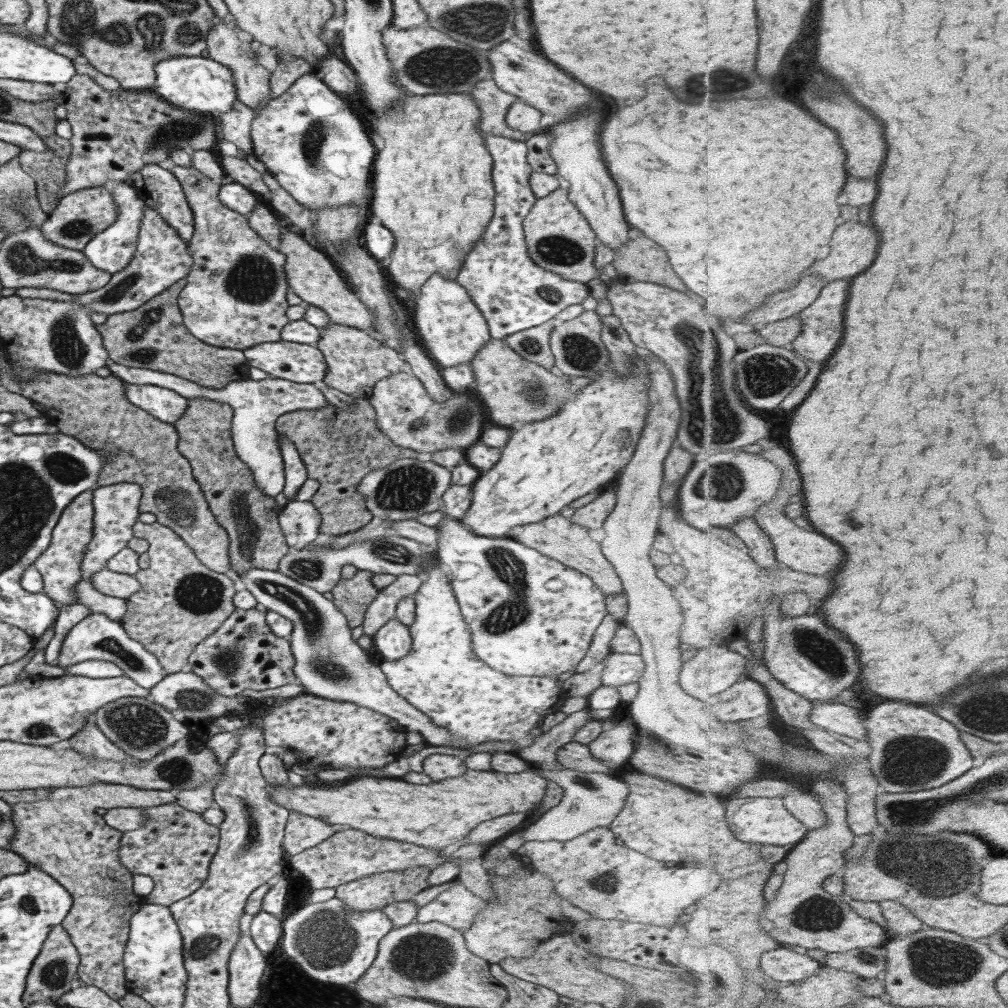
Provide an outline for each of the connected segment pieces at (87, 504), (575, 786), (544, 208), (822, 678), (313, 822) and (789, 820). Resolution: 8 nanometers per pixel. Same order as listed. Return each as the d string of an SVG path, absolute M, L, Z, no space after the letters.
M93 490L81 492L62 512L58 524L52 531L50 545L44 553L36 559L33 566L40 572L43 582L43 593L48 595L60 606L77 603L75 598L76 584L82 580L82 558L84 549L92 540L93 535Z
M534 766L528 770L539 774L547 781L556 781L558 786L563 788L563 798L554 808L540 815L537 822L523 830L522 838L525 842L544 840L566 842L594 828L609 828L625 807L629 795L629 785L624 780L618 779L615 774L610 775L608 772L606 774L580 772L566 768L543 771Z
M558 187L548 196L538 198L523 220L523 229L529 257L535 261L536 266L582 284L599 276L595 265L598 238L585 216L568 199L566 188Z
M777 597L769 602L764 611L766 620L765 661L768 668L786 688L798 692L800 696L818 703L832 703L839 694L848 690L862 676L862 662L858 658L856 644L830 628L822 616L804 615L786 617L782 601Z
M291 812L287 818L282 848L294 856L307 848L320 844L320 841L326 840L338 830L340 828L324 823L321 818Z
M784 797L776 798L737 798L727 799L728 820L732 820L732 828L736 828L736 836L744 842L756 844L773 844L776 846L799 845L811 832L811 828L804 824L787 806Z

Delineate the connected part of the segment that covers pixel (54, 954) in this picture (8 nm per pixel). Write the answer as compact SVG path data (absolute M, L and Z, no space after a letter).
M55 926L43 942L39 955L34 959L33 966L29 970L23 1002L25 1006L34 1002L55 1003L57 1000L72 989L72 980L79 978L80 955L74 946L68 931L62 926Z

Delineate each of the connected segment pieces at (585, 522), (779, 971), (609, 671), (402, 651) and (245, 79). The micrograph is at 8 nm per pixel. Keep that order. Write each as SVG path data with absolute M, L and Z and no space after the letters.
M616 490L606 491L600 494L592 502L576 509L570 520L577 525L587 529L600 528L606 517L613 511L616 505Z
M780 947L762 955L762 968L766 978L780 982L803 981L821 972L822 962L806 954Z
M610 653L606 658L606 667L601 675L602 686L620 687L637 682L643 674L642 655Z
M396 618L388 621L372 639L385 660L404 658L411 651L413 643L410 629Z
M219 21L216 23L208 33L207 36L207 48L208 56L216 63L220 63L234 75L234 85L236 85L236 93L238 94L238 100L250 109L256 110L256 112L264 109L264 106L268 104L270 99L270 78L271 73L260 65L258 61L258 51L254 42L248 37L244 36L240 30L226 21Z

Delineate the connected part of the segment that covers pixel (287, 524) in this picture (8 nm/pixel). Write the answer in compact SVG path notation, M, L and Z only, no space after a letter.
M290 501L279 512L279 523L290 550L308 548L319 535L321 514L311 501Z

